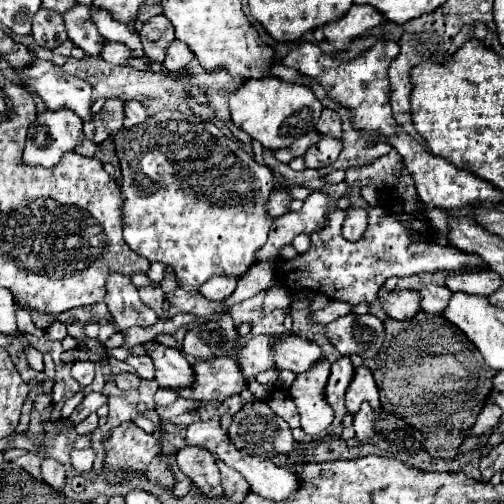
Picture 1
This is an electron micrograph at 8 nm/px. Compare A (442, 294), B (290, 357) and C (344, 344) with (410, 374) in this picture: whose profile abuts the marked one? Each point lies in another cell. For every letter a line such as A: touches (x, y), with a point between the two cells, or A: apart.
A: touches (431, 313)
B: apart
C: touches (380, 349)

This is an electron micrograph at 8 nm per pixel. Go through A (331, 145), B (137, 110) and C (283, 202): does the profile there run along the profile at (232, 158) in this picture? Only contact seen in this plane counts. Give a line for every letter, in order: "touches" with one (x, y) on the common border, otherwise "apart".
A: apart
B: touches (134, 125)
C: touches (267, 204)

